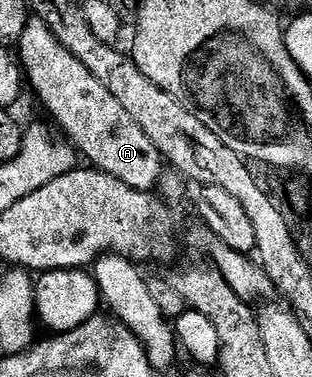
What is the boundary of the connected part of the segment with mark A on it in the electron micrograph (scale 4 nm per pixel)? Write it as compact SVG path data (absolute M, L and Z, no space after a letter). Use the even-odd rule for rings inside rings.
M29 21L18 43L18 61L30 90L36 93L37 100L64 129L63 137L83 157L85 154L95 169L122 180L122 184L130 184L130 188L135 190L152 192L157 189L166 163L158 148L154 148L150 136L134 124L126 108L114 100L114 95L102 85L102 80L98 80L98 76L94 76L78 56L66 52L66 48L58 44L54 32L50 32L45 22Z

